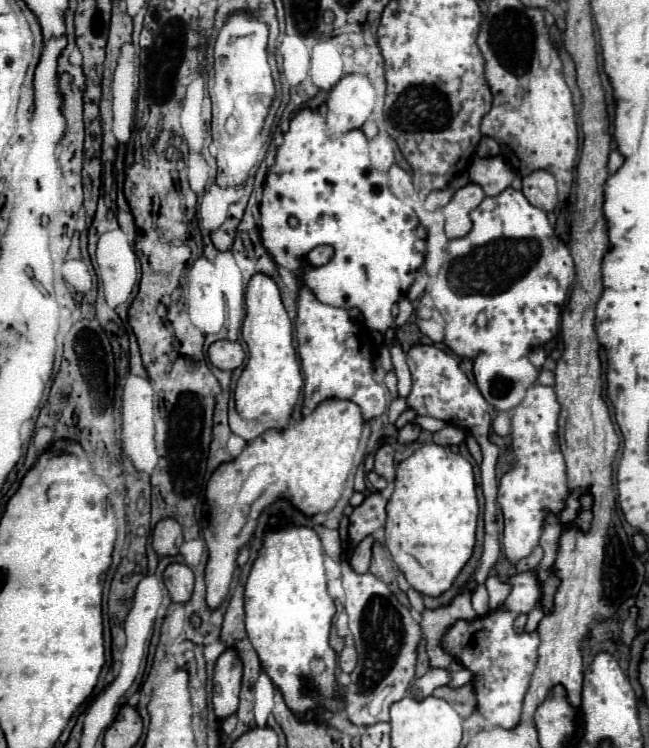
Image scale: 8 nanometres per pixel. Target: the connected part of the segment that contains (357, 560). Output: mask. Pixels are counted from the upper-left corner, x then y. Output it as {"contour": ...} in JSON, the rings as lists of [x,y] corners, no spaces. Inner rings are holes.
{"contour":[[[366,537],[364,541],[358,543],[358,547],[354,549],[352,557],[350,557],[350,567],[356,573],[366,573],[370,567],[370,557],[372,557],[372,545],[374,545],[374,537]]]}

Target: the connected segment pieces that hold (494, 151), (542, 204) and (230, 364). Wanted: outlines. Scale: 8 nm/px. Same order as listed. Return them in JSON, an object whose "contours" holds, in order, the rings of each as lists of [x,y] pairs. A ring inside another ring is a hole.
{"contours":[[[[482,137],[480,140],[477,151],[479,157],[497,156],[500,155],[500,146],[492,139],[492,137]]],[[[540,169],[540,171],[526,175],[522,179],[522,183],[524,183],[524,195],[532,205],[536,205],[544,211],[552,211],[556,207],[556,203],[558,203],[556,179],[552,173]]],[[[216,341],[210,345],[208,349],[208,359],[214,367],[222,369],[222,371],[234,371],[236,367],[240,367],[246,359],[244,349],[240,343],[232,343],[232,341]]]]}

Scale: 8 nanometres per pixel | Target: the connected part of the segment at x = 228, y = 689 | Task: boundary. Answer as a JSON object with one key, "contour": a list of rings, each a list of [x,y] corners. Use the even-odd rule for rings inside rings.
{"contour":[[[226,649],[214,669],[214,715],[220,723],[238,709],[240,695],[240,679],[242,679],[242,663],[234,649]]]}

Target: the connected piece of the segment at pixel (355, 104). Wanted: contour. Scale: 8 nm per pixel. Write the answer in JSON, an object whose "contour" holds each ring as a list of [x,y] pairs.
{"contour":[[[344,75],[328,93],[326,125],[332,137],[350,129],[360,129],[370,117],[376,101],[376,91],[366,75]]]}

